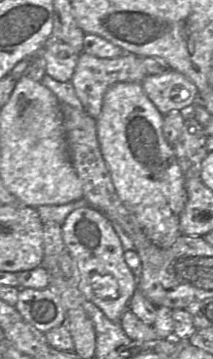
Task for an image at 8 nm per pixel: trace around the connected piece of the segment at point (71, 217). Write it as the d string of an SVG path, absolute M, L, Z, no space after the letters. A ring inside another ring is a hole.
M92 206L77 208L67 216L62 225L62 238L72 260L75 287L109 320L120 323L137 289L137 278L125 262L125 251L111 221Z

